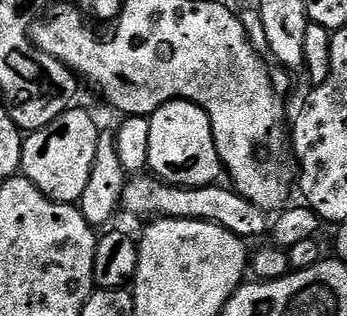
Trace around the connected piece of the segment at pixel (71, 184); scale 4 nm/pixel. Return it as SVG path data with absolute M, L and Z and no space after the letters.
M74 106L59 114L55 122L43 126L43 130L35 130L24 137L21 172L44 196L60 200L62 204L77 204L87 186L87 178L91 178L98 135L99 127L92 114Z

